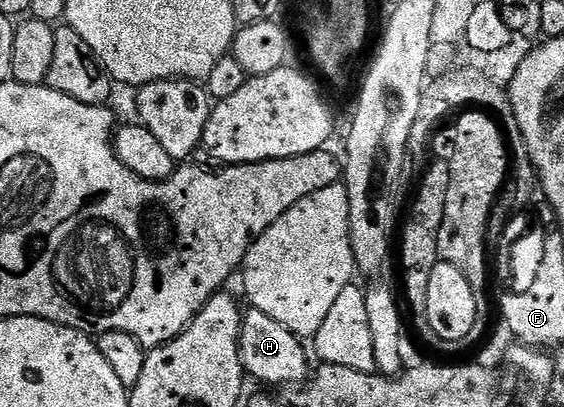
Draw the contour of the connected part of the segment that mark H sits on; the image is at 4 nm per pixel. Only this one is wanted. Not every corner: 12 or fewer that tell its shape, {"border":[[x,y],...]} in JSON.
{"border":[[254,308],[239,329],[244,371],[271,386],[309,377],[304,343]]}

